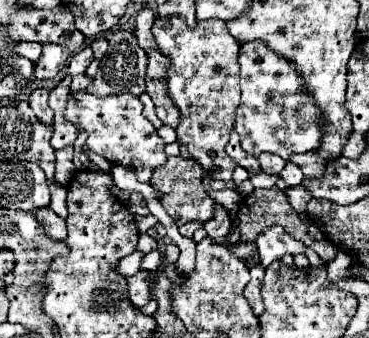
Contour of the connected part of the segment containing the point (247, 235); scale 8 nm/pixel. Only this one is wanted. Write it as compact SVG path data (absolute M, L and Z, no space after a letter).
M279 188L253 190L253 194L249 194L249 196L243 198L243 204L241 204L241 208L239 208L237 218L239 218L237 230L239 230L239 234L241 234L241 236L239 236L239 242L255 242L255 238L257 238L263 230L267 230L267 228L271 228L271 226L281 226L281 228L285 228L285 232L287 232L291 238L301 240L303 244L307 244L307 247L312 248L324 262L331 262L331 260L335 258L335 254L337 254L337 250L331 246L329 240L325 240L324 238L317 241L307 234L305 224L301 222L301 218L299 218L299 216L295 214L295 210L291 208L291 204L289 204L285 192L279 190Z

